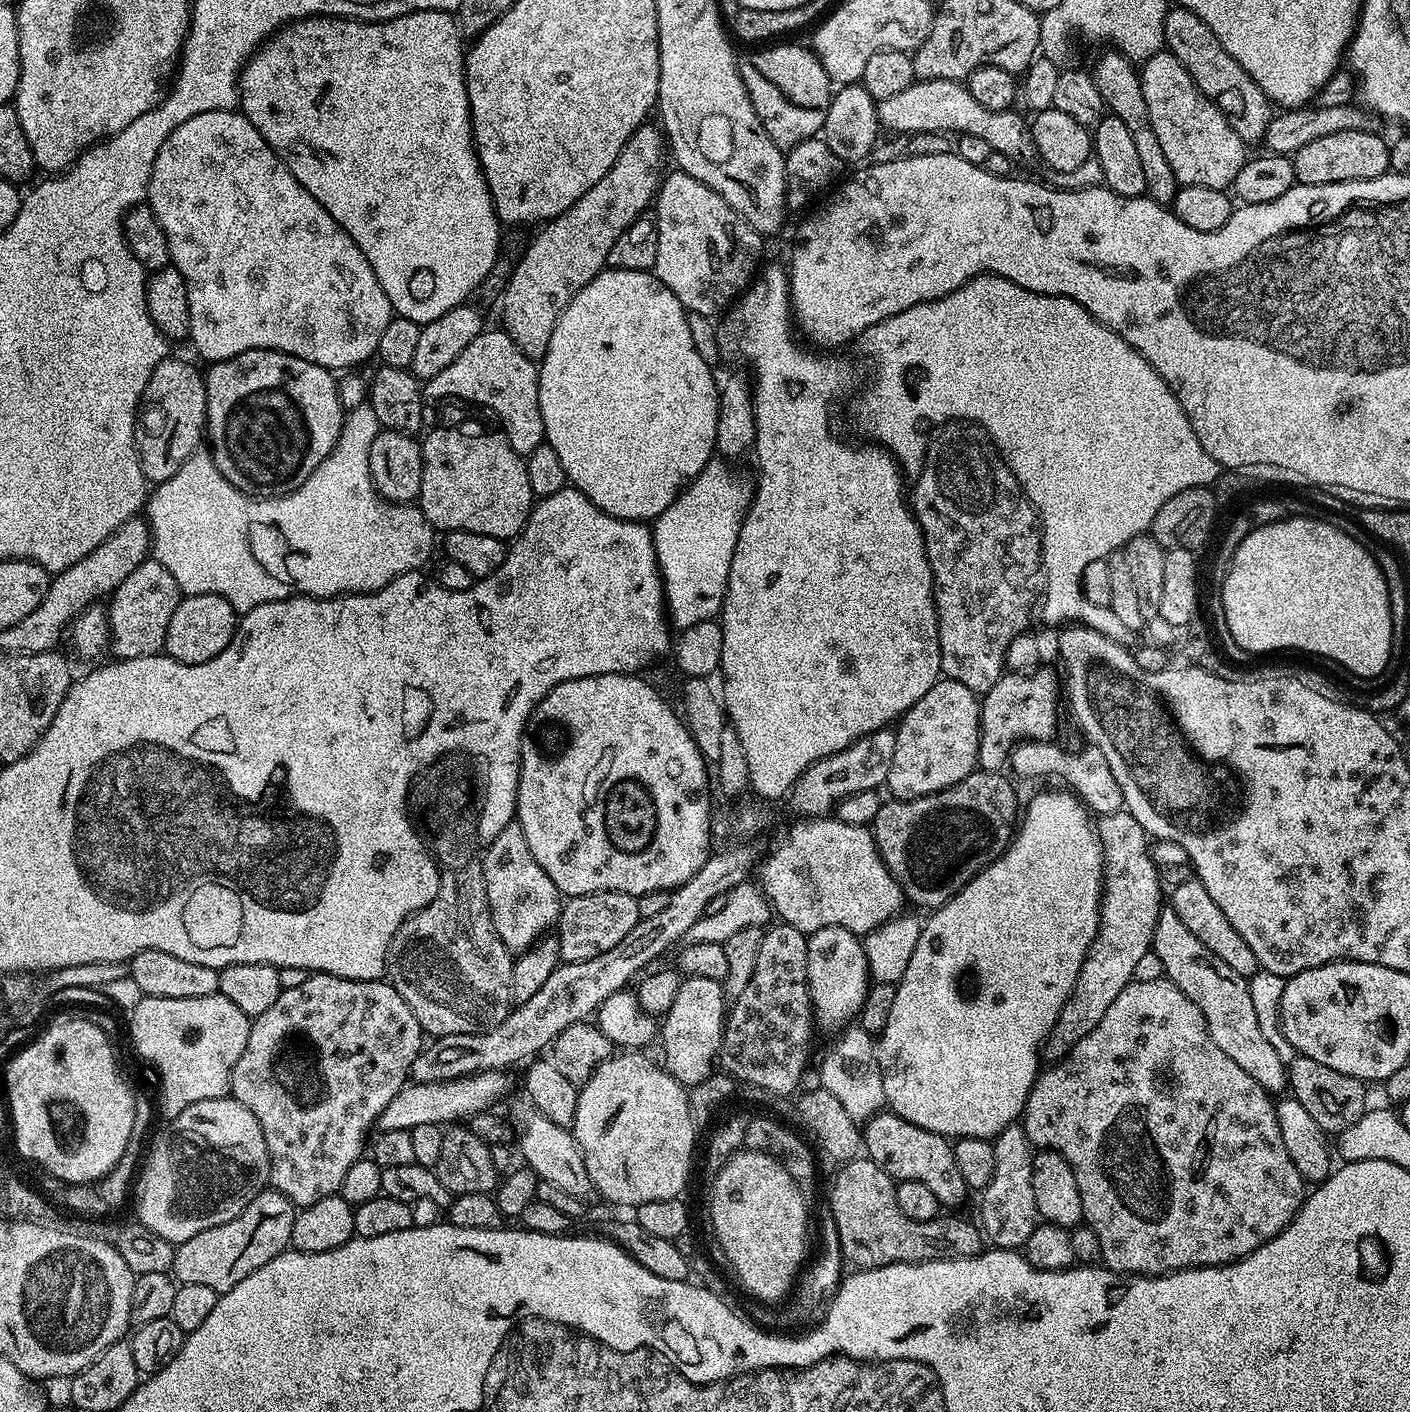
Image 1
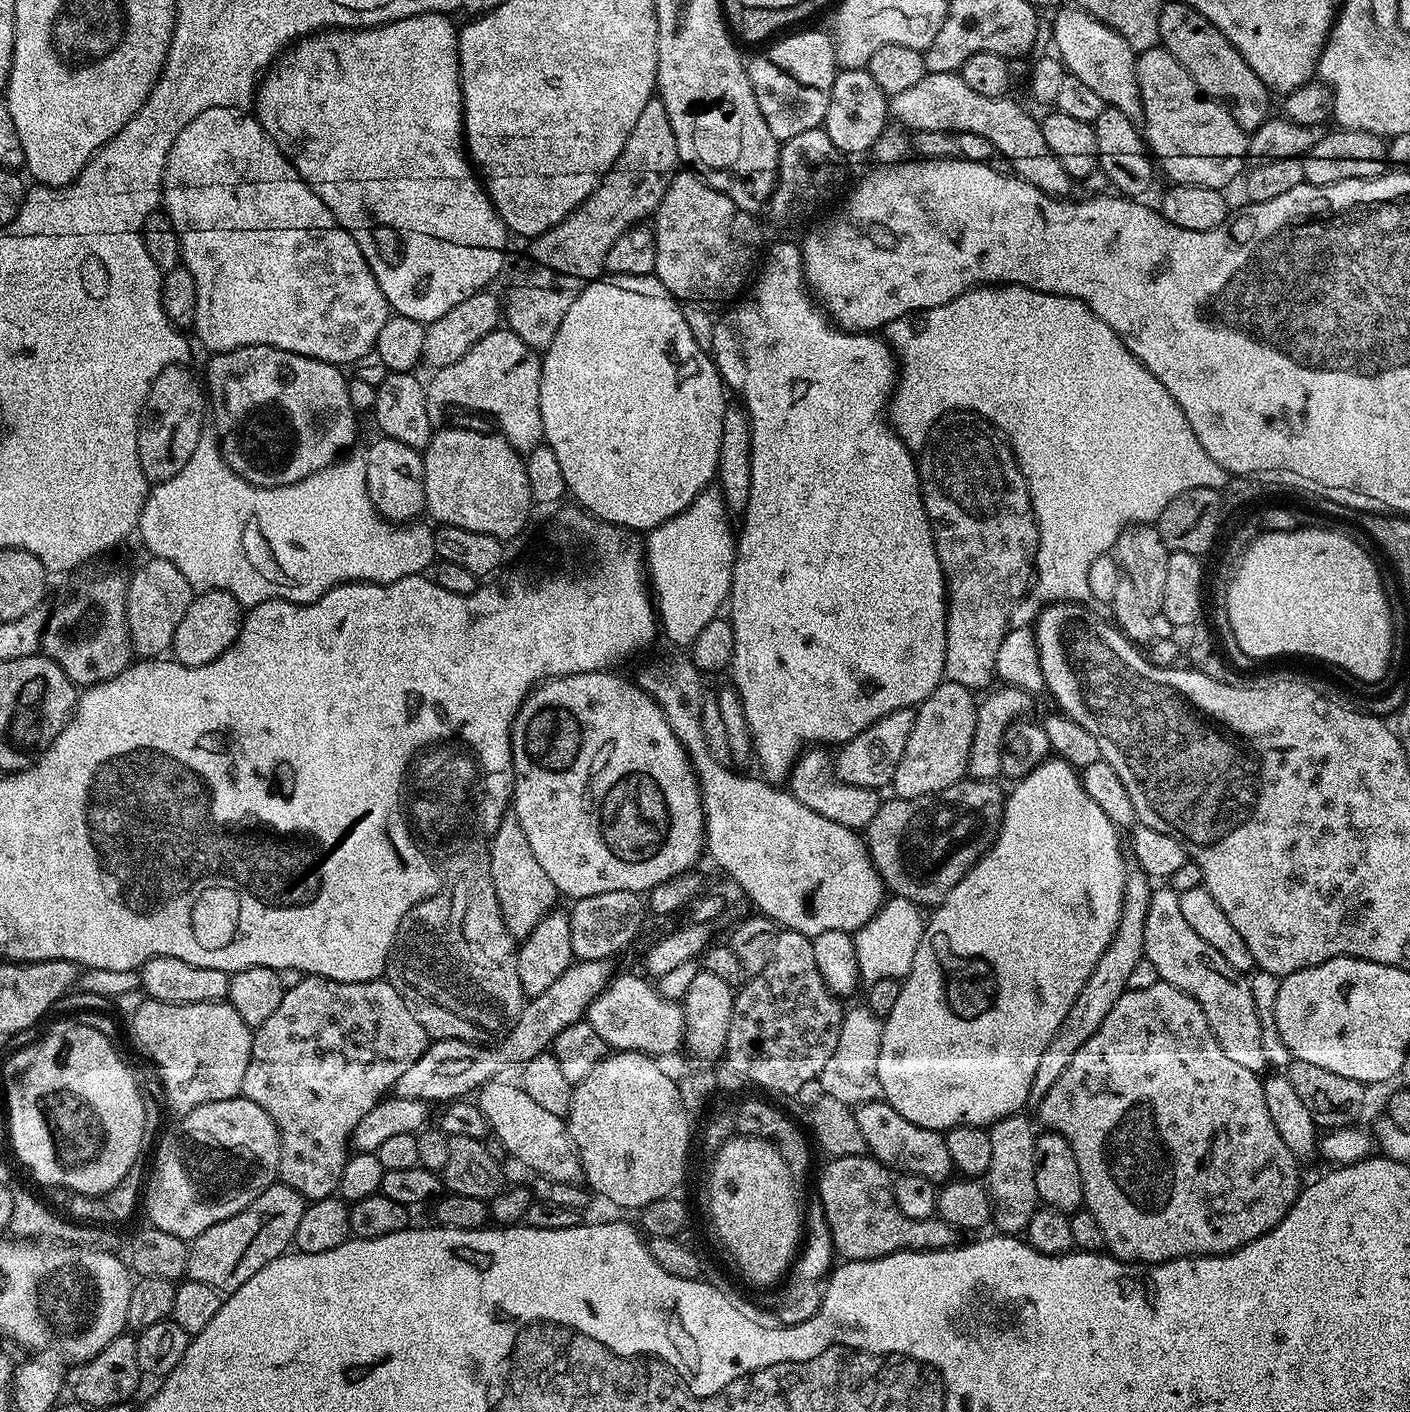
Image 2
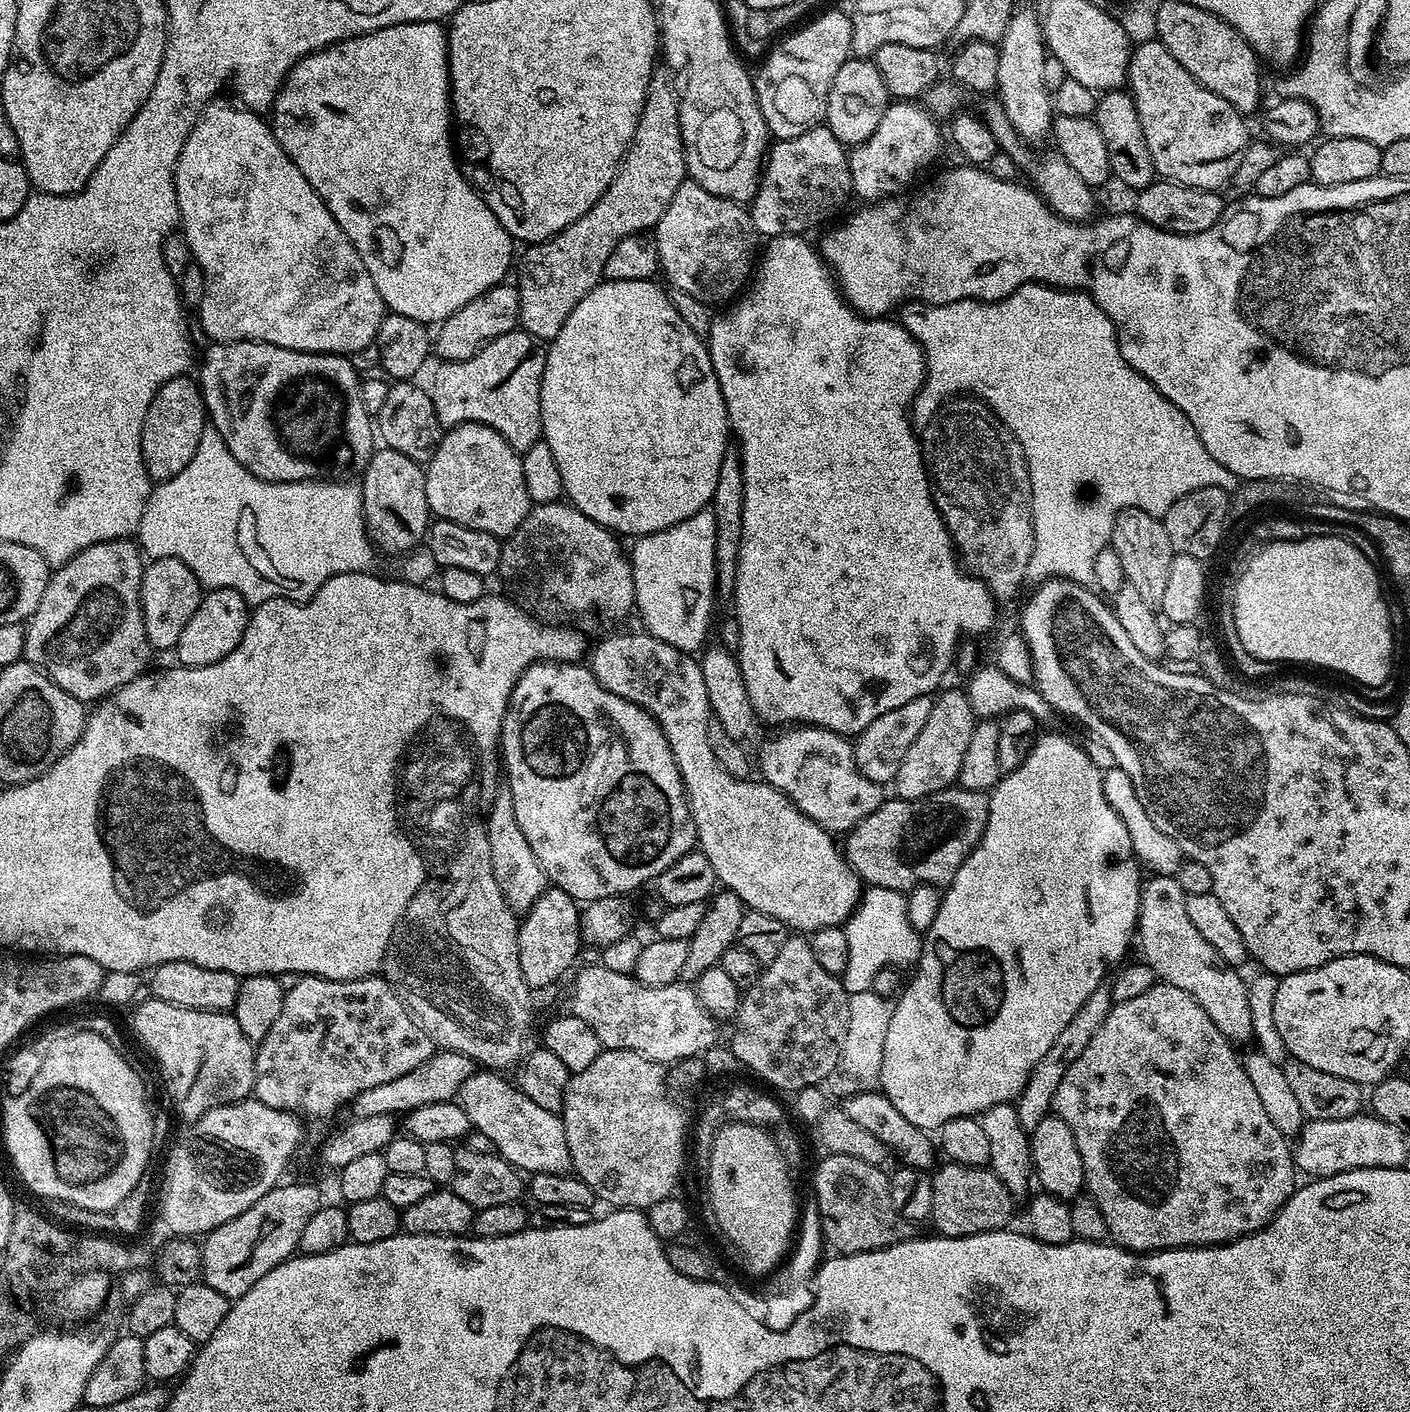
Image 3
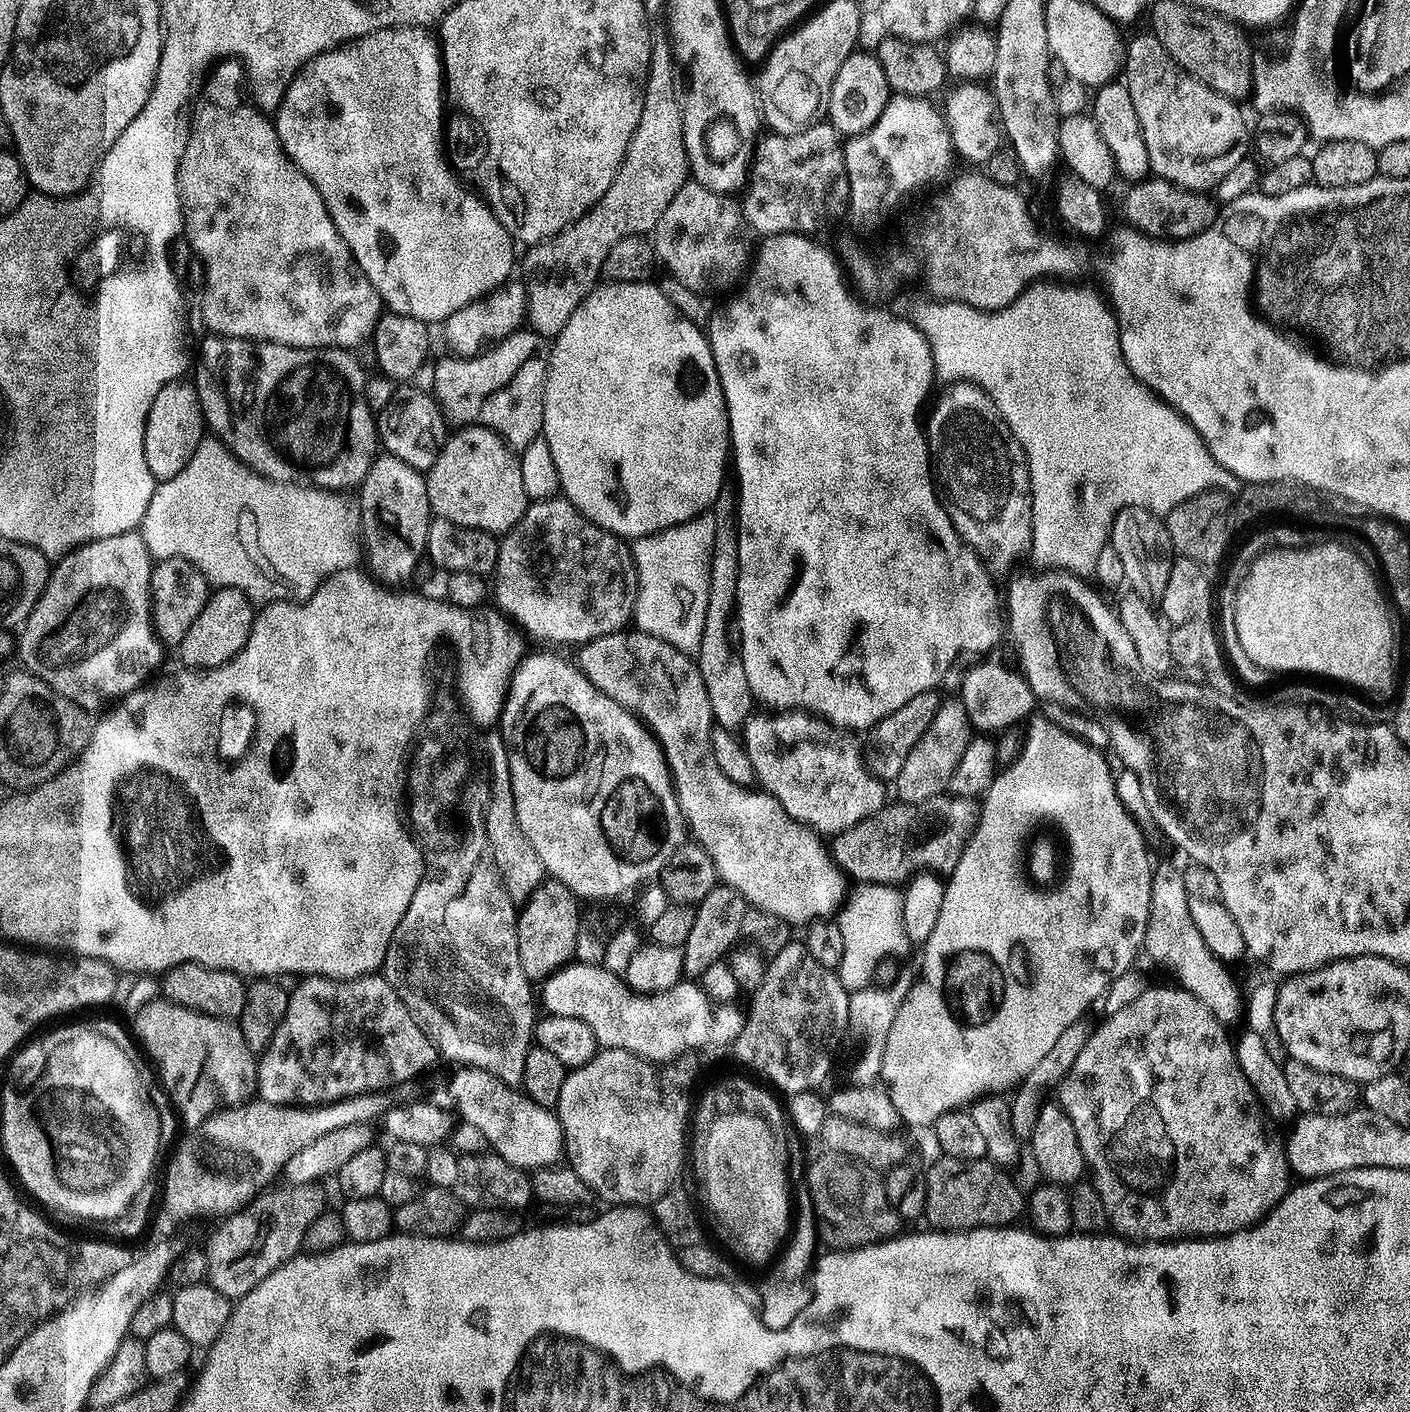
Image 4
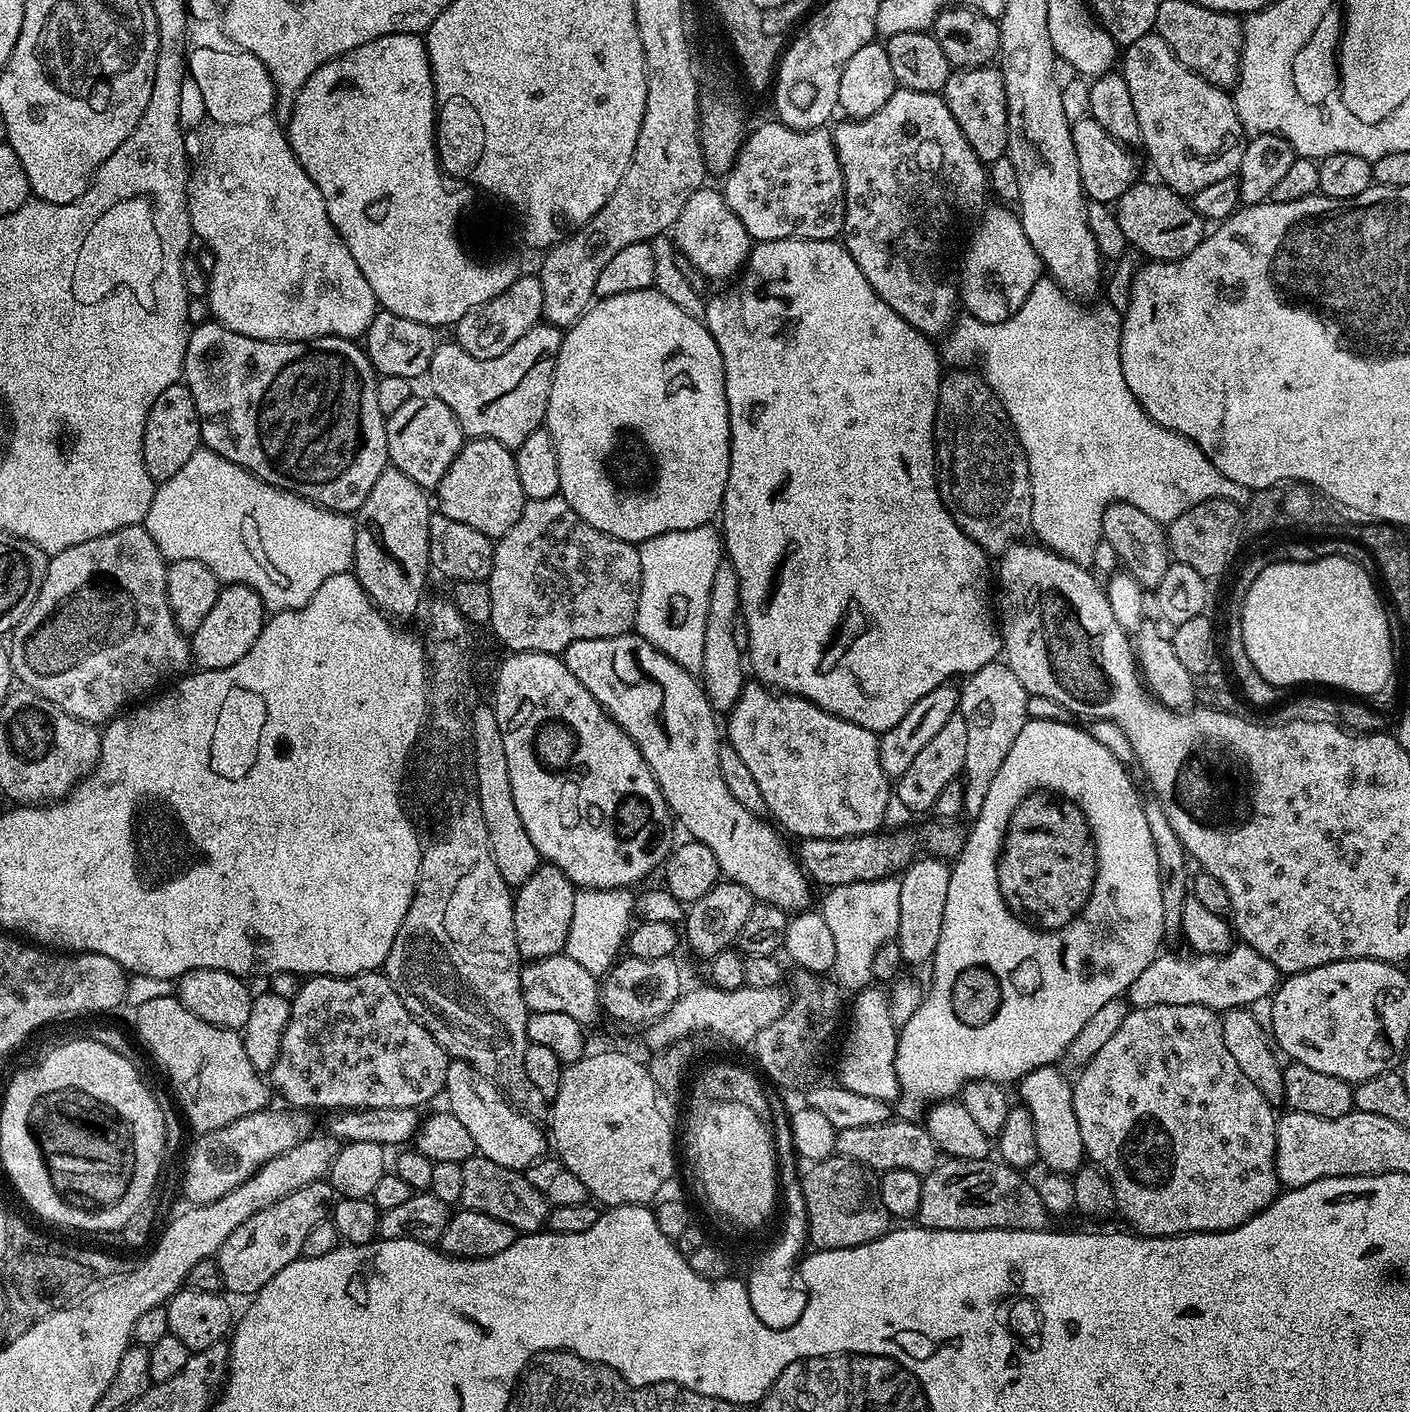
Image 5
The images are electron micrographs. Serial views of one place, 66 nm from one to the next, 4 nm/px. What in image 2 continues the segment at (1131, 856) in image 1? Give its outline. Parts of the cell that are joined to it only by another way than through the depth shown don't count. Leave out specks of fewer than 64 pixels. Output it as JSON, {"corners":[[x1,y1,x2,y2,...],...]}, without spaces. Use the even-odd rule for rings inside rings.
{"corners":[[1134,870,1127,873,1124,882,1124,905,1114,938,1110,946,1106,946,1102,958,1098,958,1098,966,1094,966,1090,978,1086,978,1086,986,1082,986,1074,1006,1070,1006,1070,1014,1062,1018,1062,1026,1058,1026,1054,1038,1050,1038,1050,1046,1042,1050,1042,1058,1038,1058,1038,1070,1034,1070,1032,1093,1028,1096,1029,1105,1039,1105,1040,1097,1048,1093,1050,1086,1054,1086,1058,1078,1062,1078,1062,1073,1066,1071,1066,1066,1070,1066,1074,1054,1078,1054,1078,1050,1086,1046,1098,1026,1102,1026,1102,1018,1106,1018,1106,1014,1114,1010,1114,1002,1118,1002,1120,995,1126,991,1130,973,1134,971,1134,966,1138,966,1138,962,1144,959,1146,910,1150,906,1152,890,1153,885,1144,872]]}

